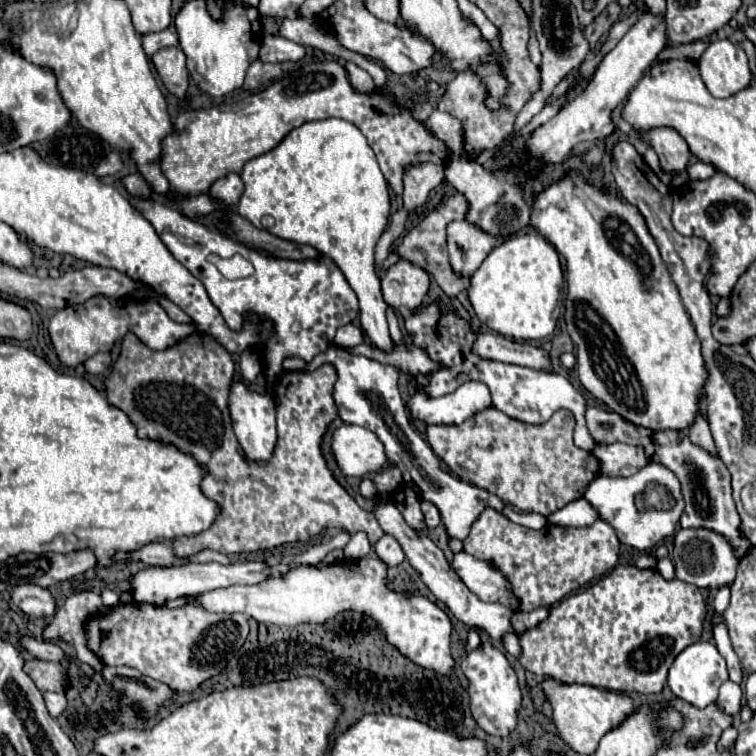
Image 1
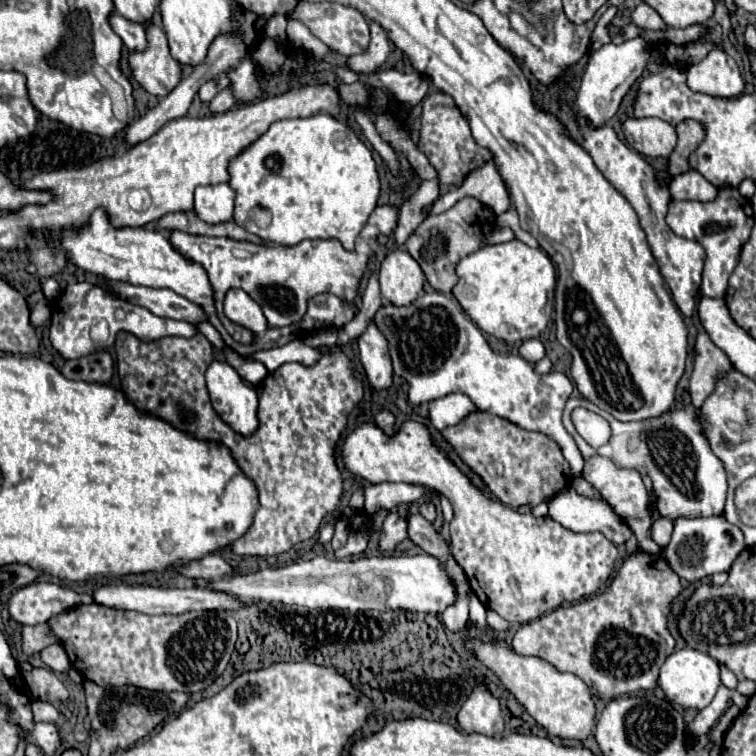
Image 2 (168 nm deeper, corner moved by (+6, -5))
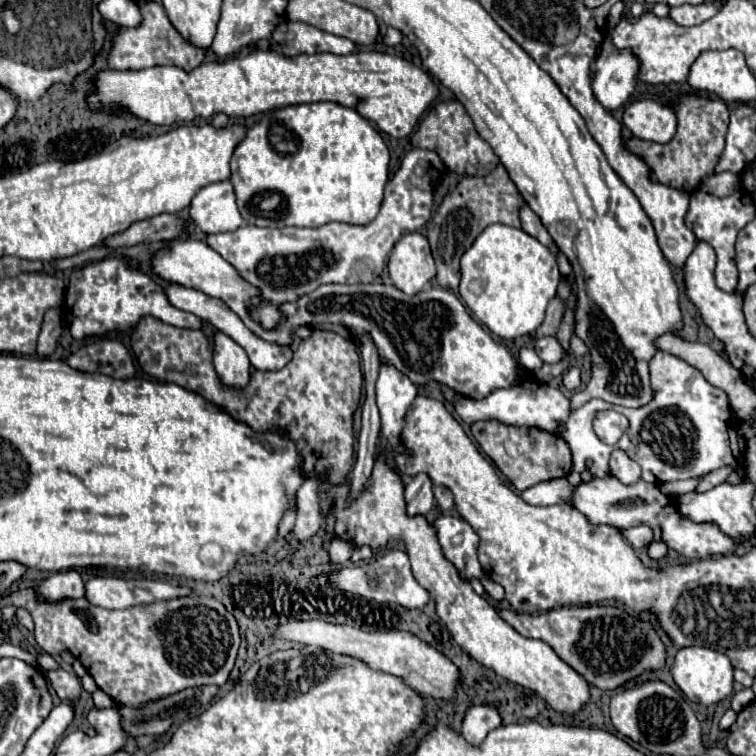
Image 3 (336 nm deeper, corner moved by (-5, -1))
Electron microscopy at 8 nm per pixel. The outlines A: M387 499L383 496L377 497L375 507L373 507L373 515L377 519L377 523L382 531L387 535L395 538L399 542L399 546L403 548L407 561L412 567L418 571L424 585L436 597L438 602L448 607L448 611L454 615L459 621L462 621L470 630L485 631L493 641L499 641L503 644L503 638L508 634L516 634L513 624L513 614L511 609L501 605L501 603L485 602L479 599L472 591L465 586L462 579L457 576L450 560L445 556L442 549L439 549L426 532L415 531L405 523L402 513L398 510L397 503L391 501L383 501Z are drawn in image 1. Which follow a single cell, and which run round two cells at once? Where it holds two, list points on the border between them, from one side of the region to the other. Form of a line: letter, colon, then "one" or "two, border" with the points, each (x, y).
A: one

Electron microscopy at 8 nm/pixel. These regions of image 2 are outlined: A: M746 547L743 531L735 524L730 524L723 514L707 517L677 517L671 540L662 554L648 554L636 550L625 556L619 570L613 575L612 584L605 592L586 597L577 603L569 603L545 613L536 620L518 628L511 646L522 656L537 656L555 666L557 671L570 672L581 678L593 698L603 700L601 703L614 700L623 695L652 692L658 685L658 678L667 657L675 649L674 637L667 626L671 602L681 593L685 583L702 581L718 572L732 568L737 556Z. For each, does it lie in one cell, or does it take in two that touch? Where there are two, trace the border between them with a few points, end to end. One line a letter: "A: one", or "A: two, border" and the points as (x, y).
A: two, border (662, 552), (668, 564), (683, 582)

